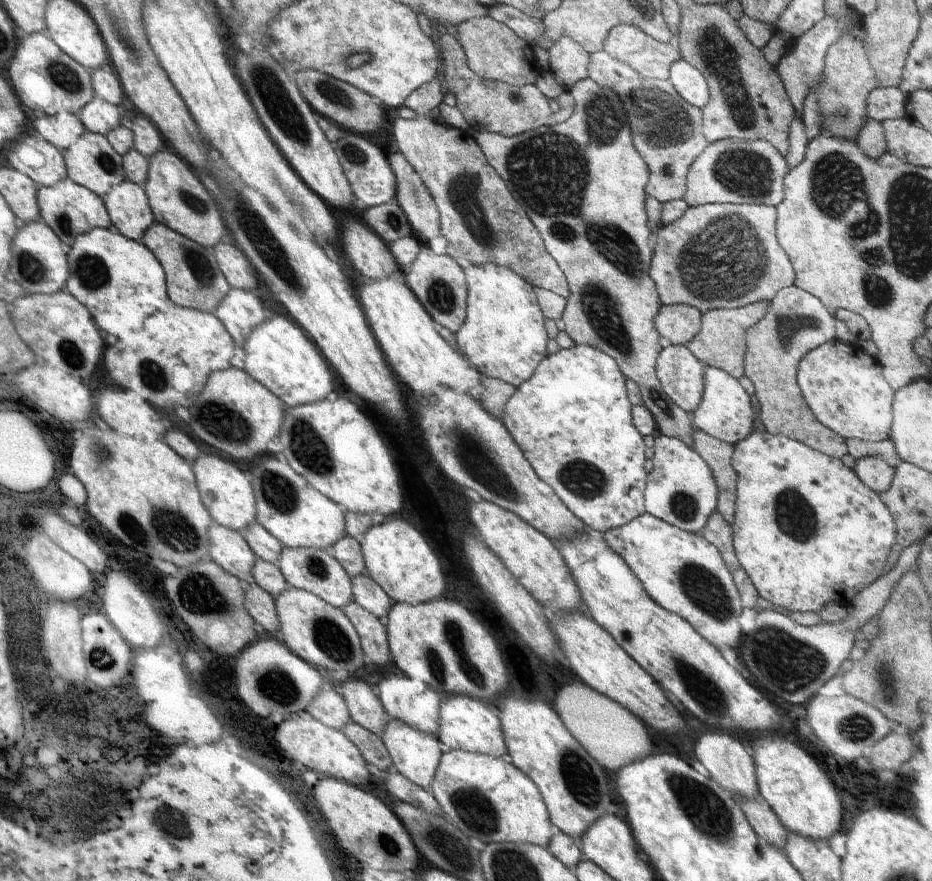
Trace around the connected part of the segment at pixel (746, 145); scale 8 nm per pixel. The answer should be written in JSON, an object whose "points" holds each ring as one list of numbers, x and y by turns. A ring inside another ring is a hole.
{"points":[[722,139,709,143,708,148,691,164,687,174,686,196,683,199,689,207,708,203,760,204,775,207,785,198,783,180,790,169,785,157,770,142]]}

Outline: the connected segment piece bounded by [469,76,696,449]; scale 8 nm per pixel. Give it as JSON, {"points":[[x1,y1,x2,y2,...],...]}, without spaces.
{"points":[[587,76,575,82,569,92,575,100,574,114,563,123,540,126,512,137,490,131,469,133,479,144,488,164,509,188,514,200,524,208,532,224,538,228,548,254,566,275,570,296,561,316,566,334,576,345,597,348,614,358,620,372,641,388,643,405,652,413,659,432,681,440,693,449,692,434,696,428,692,426,692,416,666,396,656,374,656,361,662,347,654,318,658,316,661,300,658,290,654,288,655,284,648,276,652,256,648,248,648,236,651,232,644,200,650,170,634,148,626,110,614,90,602,88]]}

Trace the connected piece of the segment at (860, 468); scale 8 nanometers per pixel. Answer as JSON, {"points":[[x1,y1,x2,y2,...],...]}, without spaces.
{"points":[[878,456,858,459,853,470,856,472,856,476,876,493,890,488,892,480,894,480,894,468,890,464,886,464,884,458,878,458]]}

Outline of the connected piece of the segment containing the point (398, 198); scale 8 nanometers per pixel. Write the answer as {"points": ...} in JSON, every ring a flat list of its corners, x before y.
{"points":[[389,152,387,159,397,180,394,202,404,211,413,235,426,245,441,234,440,214,435,200,404,155]]}

